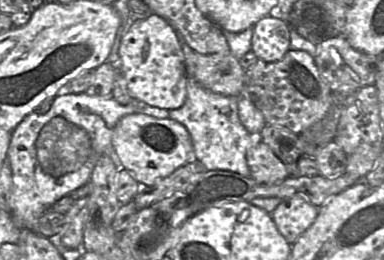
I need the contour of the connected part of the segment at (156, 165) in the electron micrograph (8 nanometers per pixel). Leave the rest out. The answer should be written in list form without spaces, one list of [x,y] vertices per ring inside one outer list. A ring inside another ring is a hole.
[[[143,113],[129,114],[119,120],[113,130],[112,146],[122,168],[143,186],[152,186],[194,160],[191,136],[185,126],[170,118],[160,119]]]

